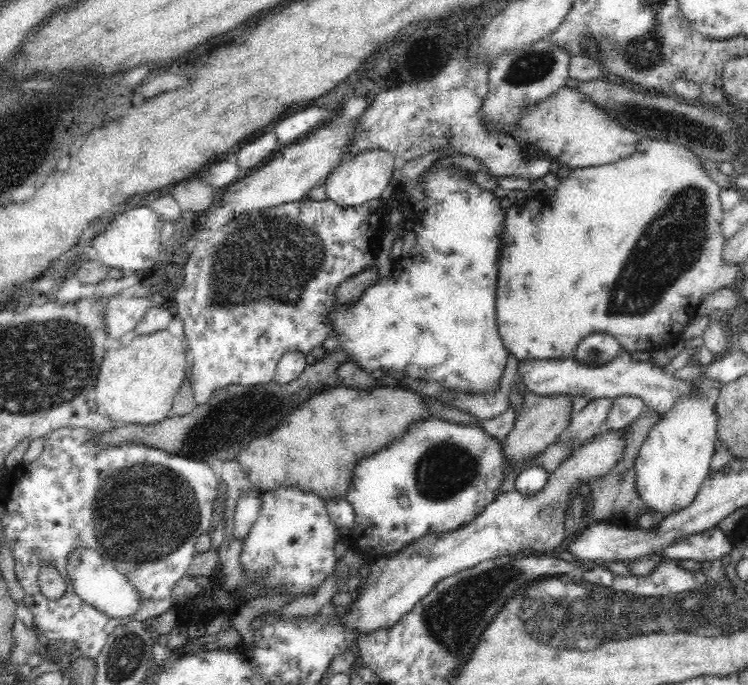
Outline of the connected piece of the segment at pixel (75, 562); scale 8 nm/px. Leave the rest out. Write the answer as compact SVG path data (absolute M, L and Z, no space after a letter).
M86 547L70 550L66 556L66 572L74 593L80 597L82 602L107 618L124 620L140 612L142 602L144 602L140 593L124 575L118 572L112 562L101 557L99 551Z

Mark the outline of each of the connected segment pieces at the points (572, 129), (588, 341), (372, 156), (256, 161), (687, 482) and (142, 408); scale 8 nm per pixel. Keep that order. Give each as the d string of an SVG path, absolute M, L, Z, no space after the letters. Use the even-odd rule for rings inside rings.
M562 87L546 102L528 110L512 135L517 143L532 145L545 152L548 160L559 160L571 169L612 164L632 156L638 150L639 139L604 110L591 104L576 88Z
M592 332L576 346L572 358L588 366L604 366L619 356L624 348L617 338L606 332Z
M364 151L344 160L336 170L332 170L332 174L323 185L331 201L340 206L358 206L372 199L381 199L385 188L392 182L393 173L398 166L396 158L388 152Z
M268 132L260 138L256 138L250 144L244 144L236 154L234 160L239 165L240 178L257 171L274 154L281 150L282 146L274 132Z
M706 395L680 397L669 413L650 429L646 440L641 444L635 460L636 493L646 505L648 512L658 513L662 518L669 517L692 504L702 483L711 473L710 462L715 451L717 424L714 406Z
M168 329L146 336L135 336L124 348L108 349L99 366L94 388L97 414L115 424L153 425L170 416L174 397L187 375L189 356L186 340L179 340Z

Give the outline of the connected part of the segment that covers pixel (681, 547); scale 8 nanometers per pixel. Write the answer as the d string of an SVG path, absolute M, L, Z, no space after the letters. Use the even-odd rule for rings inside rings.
M716 526L667 546L662 556L670 561L691 560L702 563L705 560L713 561L730 555L732 549L730 534Z

